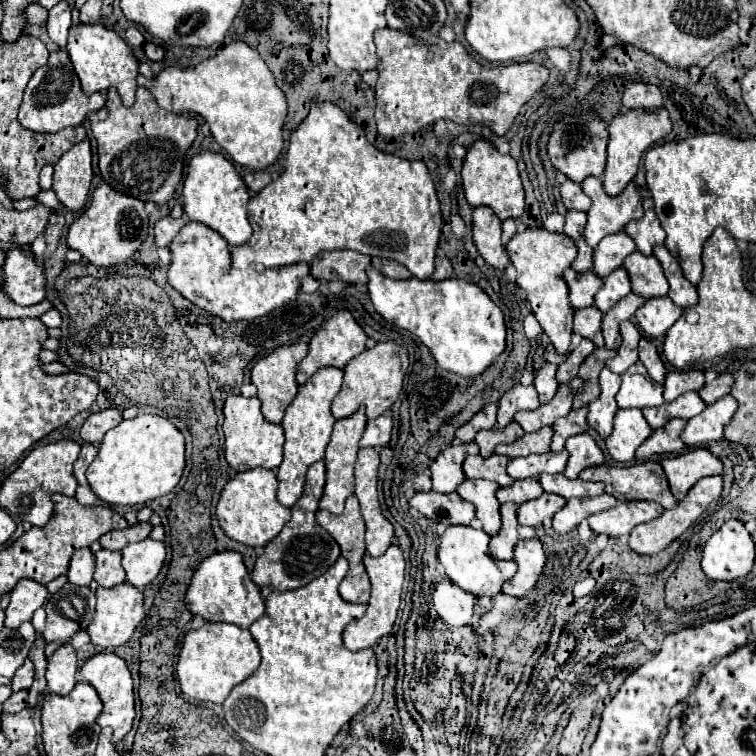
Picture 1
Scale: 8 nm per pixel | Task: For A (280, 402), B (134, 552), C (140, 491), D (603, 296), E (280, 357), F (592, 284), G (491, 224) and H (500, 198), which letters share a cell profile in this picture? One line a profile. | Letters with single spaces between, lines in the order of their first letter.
A E
B
C
D
F
G
H

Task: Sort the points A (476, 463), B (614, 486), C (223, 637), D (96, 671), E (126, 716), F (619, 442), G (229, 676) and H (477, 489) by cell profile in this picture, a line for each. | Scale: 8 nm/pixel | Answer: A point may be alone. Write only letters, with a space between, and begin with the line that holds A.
A
B
C G
D E
F
H

